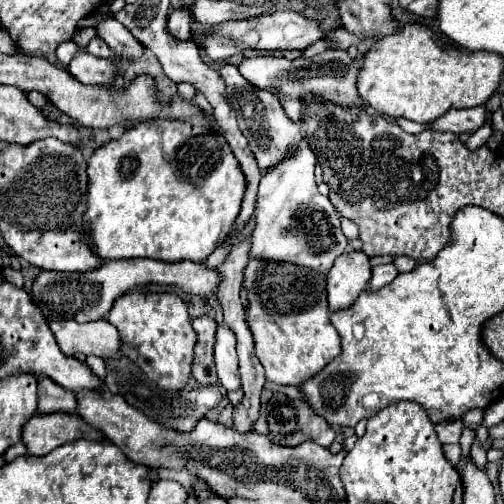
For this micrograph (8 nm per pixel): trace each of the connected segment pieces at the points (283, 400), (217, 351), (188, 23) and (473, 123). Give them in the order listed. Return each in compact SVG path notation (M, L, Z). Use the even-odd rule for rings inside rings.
M274 393L274 401L264 403L264 423L258 423L258 427L254 427L254 431L268 435L274 443L280 443L286 447L296 447L308 439L322 447L330 447L336 437L332 427L326 423L326 419L320 417L306 401L288 399L288 395L284 395L284 393Z
M218 325L216 347L214 347L214 361L218 371L220 385L230 393L238 391L240 385L240 371L238 371L238 355L236 355L236 337L228 327Z
M178 9L168 17L168 31L172 31L176 39L188 39L192 33L192 23L192 13L188 9Z
M472 107L472 109L450 109L442 117L438 117L432 123L426 123L424 127L428 131L450 131L450 133L464 133L464 131L476 131L484 125L484 107Z

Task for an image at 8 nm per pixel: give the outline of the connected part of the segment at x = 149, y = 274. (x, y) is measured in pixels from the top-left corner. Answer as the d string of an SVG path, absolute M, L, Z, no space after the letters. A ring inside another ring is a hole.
M116 259L116 261L106 261L100 269L88 271L88 273L40 271L32 281L30 295L46 321L76 319L76 321L86 323L86 321L104 319L116 297L146 283L178 285L184 291L206 299L208 295L218 293L222 275L218 267L206 267L204 263L192 263L192 261L166 263L166 261L156 261L156 259Z

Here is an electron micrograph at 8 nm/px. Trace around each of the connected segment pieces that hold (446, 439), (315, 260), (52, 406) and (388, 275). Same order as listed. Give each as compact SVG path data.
M448 417L436 425L438 437L444 445L458 445L462 437L462 417Z
M302 139L280 163L262 173L254 213L256 227L250 235L250 259L292 263L318 273L328 273L334 259L346 251L348 239L342 235L340 215L334 211L330 199L320 195L314 165L316 157L308 141Z
M40 377L38 381L38 413L76 413L76 395L66 391L58 383L48 377Z
M392 263L374 267L374 269L372 269L372 279L370 279L370 283L368 283L368 285L370 285L370 291L378 291L380 287L388 285L396 275L398 275L398 271L396 271L396 267L394 267Z

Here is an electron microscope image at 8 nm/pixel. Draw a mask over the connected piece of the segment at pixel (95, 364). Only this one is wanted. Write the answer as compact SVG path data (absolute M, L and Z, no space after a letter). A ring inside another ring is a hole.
M88 356L86 358L86 364L92 369L92 372L104 381L106 375L106 366L102 358L97 356Z

